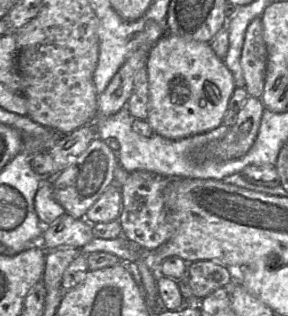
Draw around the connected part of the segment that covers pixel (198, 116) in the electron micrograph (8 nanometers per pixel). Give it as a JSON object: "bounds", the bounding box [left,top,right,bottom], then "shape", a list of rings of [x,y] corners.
{"bounds":[145,33,236,140],"shape":[[[167,33],[150,50],[145,68],[148,74],[149,112],[152,131],[166,139],[179,140],[211,131],[222,124],[229,100],[236,88],[231,71],[207,42],[188,40]]]}

